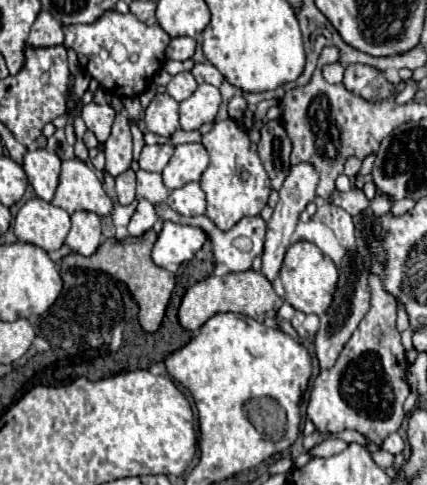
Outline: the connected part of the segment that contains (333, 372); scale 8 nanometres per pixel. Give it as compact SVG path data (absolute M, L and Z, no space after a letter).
M371 276L369 284L371 308L341 350L337 364L319 372L315 378L307 404L307 418L319 432L339 434L343 430L357 430L369 442L381 446L389 434L401 428L405 418L403 402L409 396L409 384L405 380L405 368L395 356L395 352L405 354L401 334L395 326L399 302L383 288L383 282L377 276Z

